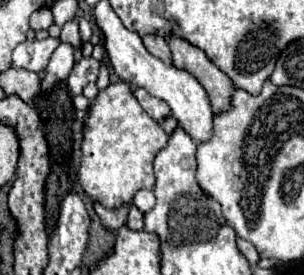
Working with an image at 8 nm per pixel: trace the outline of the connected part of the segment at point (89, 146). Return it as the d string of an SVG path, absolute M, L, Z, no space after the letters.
M127 82L109 84L95 96L87 122L83 126L83 142L79 152L71 152L69 164L77 166L77 180L83 192L105 208L131 206L133 196L141 188L153 188L153 160L165 148L169 136L137 102Z

